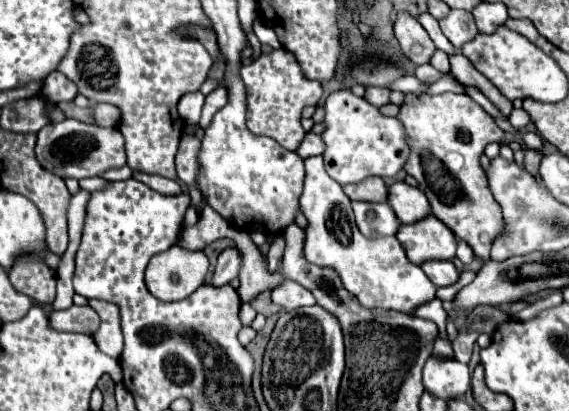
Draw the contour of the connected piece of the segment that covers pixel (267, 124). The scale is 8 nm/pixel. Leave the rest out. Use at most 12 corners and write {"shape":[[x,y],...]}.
{"shape":[[286,49],[240,69],[246,125],[296,151],[322,85]]}

